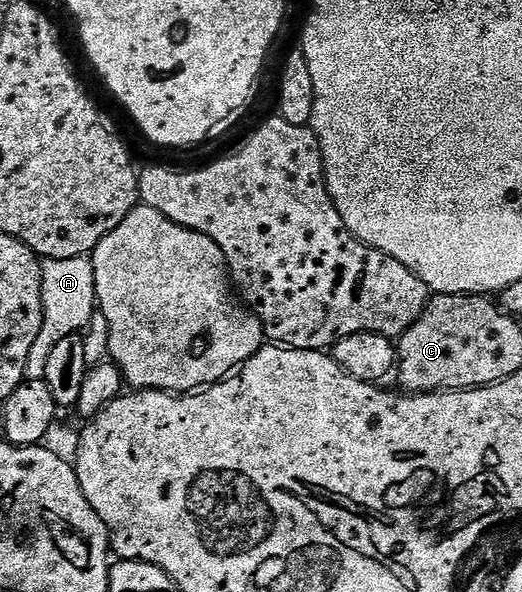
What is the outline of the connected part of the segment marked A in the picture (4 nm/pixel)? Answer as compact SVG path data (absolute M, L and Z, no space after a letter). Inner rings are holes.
M81 255L67 259L42 259L41 265L42 328L40 337L36 337L36 345L32 345L32 353L28 357L26 379L45 380L48 357L52 354L52 349L56 349L56 344L64 341L64 337L72 337L89 328L96 313L98 298L93 258Z

